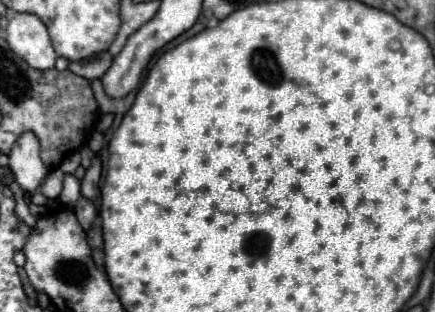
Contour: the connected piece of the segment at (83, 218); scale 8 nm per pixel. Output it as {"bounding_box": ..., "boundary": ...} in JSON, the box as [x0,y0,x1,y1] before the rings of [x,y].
{"bounding_box":[74,196,96,230],"boundary":[[[82,196],[82,198],[76,202],[74,212],[76,212],[78,222],[82,224],[82,228],[84,228],[84,230],[88,230],[88,228],[90,228],[90,224],[92,224],[92,220],[94,220],[94,214],[96,214],[94,204],[92,204],[92,202],[88,202],[88,198],[84,198],[84,196]]]}

